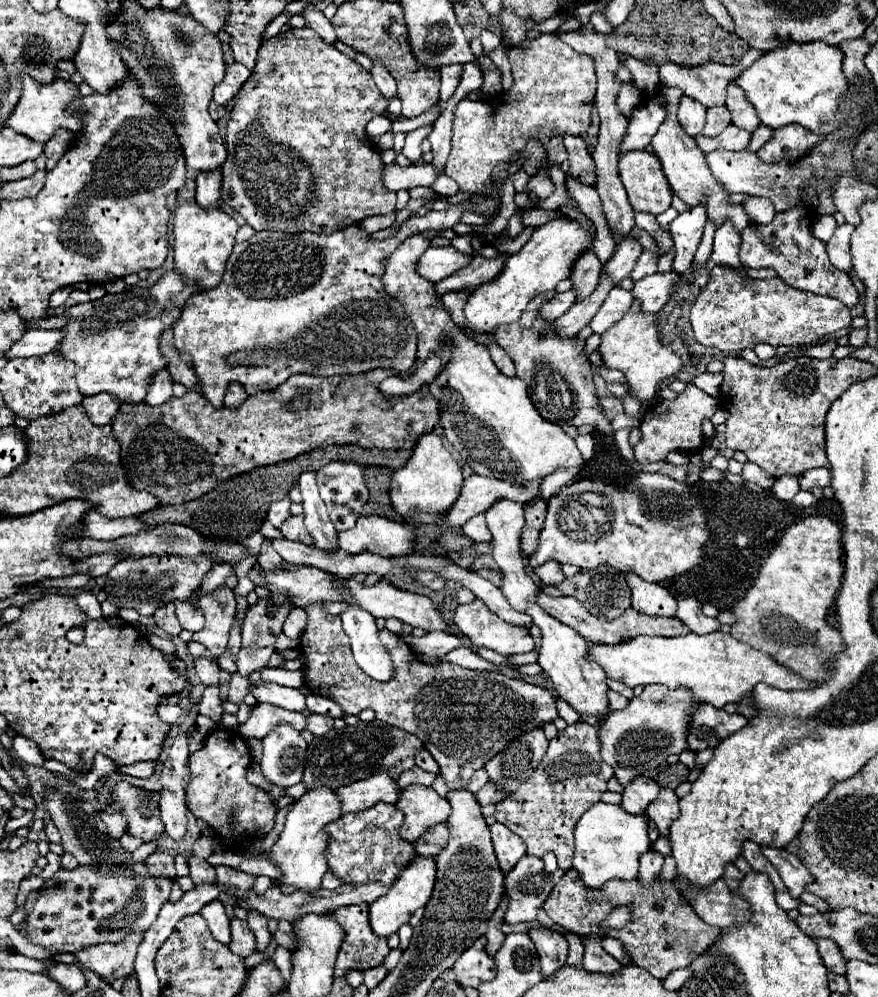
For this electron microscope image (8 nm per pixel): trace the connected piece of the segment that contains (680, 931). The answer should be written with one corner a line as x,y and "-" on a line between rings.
568,869
544,903
544,911
550,915
550,919
580,937
600,931
604,917
608,917
616,907
630,909
630,923
622,929
608,929
606,937
620,939
624,951
632,957
632,963
644,967
658,979
664,979
674,969
688,967
698,953
708,949
720,931
706,925
694,913
692,905
680,897
678,887
672,881
662,883
660,877
656,877
648,887
640,879
612,879
602,889
590,889
584,885
576,869

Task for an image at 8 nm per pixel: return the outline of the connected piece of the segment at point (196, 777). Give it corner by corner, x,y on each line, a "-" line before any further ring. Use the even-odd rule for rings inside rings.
216,729
204,741
204,747
190,753
188,769
190,781
186,785
186,803
196,819
202,819
218,835
242,843
248,837
264,837
274,827
276,805
262,789
246,781
246,769
250,765
250,749
238,731
-
230,813
236,815
236,823
230,823

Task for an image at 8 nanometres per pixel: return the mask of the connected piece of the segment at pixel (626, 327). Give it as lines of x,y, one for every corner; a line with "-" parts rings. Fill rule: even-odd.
636,303
628,309
628,313
618,323
614,323
608,331
602,333
602,343
598,347
598,353
600,353
600,359
606,369
624,371
634,397
642,405
650,403
654,399
654,393
660,387
660,383
664,379
672,377
682,367
680,357
672,349
668,349
660,343
656,315
640,313
640,307

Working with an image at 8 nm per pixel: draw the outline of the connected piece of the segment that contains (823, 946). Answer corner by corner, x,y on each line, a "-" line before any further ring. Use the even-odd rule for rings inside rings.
818,939
818,953
826,965
828,971
836,973
836,975
844,975
846,973
846,959
842,957
840,949
828,941
828,939

